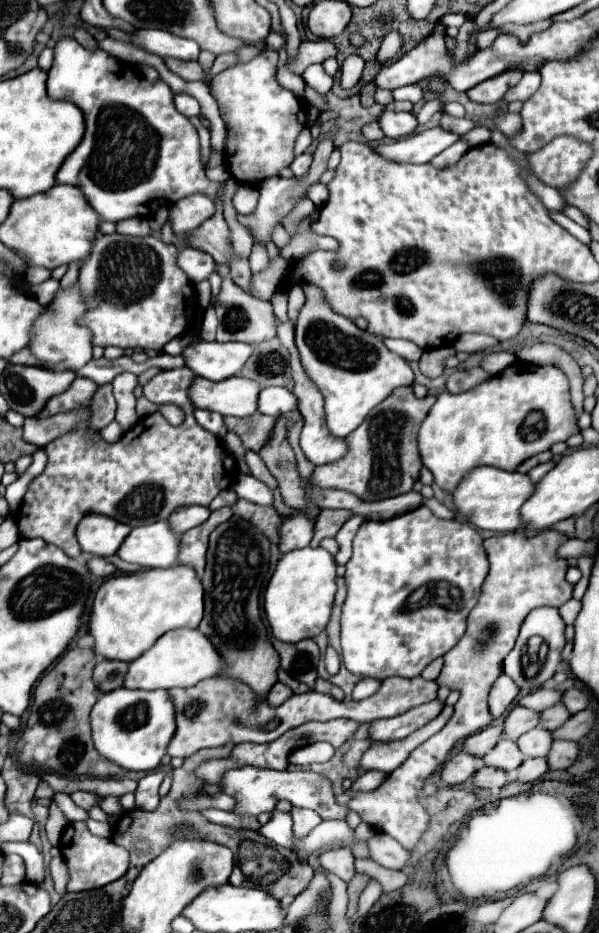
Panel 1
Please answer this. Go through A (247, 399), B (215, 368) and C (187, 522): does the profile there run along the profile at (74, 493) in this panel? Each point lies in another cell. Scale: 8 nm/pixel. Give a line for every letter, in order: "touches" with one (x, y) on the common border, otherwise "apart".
A: touches (187, 393)
B: touches (190, 369)
C: touches (186, 505)

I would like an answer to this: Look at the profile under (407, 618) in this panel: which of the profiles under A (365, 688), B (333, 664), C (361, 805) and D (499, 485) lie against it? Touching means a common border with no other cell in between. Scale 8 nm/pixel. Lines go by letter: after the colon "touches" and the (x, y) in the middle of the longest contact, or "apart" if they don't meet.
A: touches (371, 677)
B: touches (340, 657)
C: touches (477, 600)
D: touches (468, 522)

